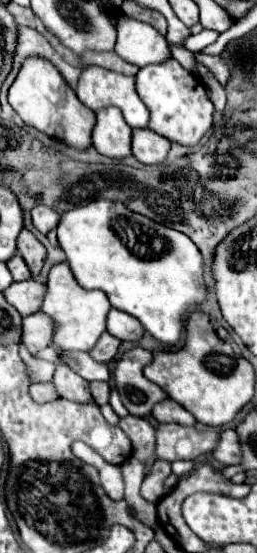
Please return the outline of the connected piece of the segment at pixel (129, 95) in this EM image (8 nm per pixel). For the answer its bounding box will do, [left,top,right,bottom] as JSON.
[77,67,149,129]

